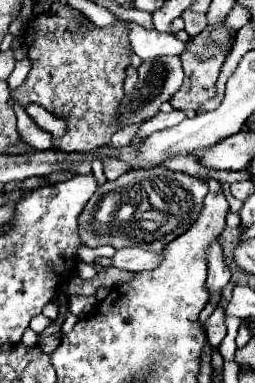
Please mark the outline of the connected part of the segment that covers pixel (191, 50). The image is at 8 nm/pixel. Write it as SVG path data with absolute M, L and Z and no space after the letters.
M220 21L222 25L208 25L204 31L200 31L196 37L190 37L190 41L186 43L184 53L180 55L182 59L182 67L184 67L184 83L180 87L180 91L170 99L174 109L192 109L198 111L200 105L208 99L216 97L216 81L220 75L220 69L226 61L226 55L232 49L232 39L234 39L234 31L224 27L224 21Z

